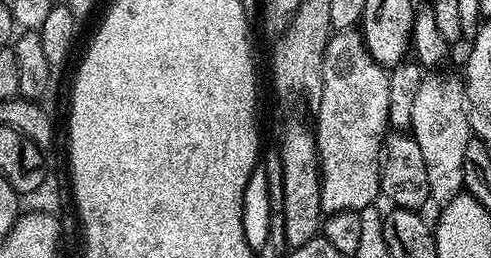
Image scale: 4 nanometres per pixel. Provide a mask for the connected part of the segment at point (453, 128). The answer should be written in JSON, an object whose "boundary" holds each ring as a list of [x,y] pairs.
{"boundary":[[[460,76],[422,80],[415,107],[411,107],[411,121],[411,135],[423,151],[423,163],[427,163],[429,196],[434,202],[447,202],[462,192],[463,155],[471,136],[464,80]]]}

